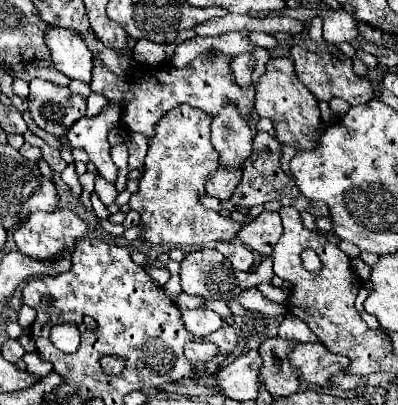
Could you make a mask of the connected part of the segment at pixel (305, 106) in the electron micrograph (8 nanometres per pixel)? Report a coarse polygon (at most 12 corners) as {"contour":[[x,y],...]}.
{"contour":[[272,58],[254,108],[280,144],[318,146],[320,110],[290,58]]}

